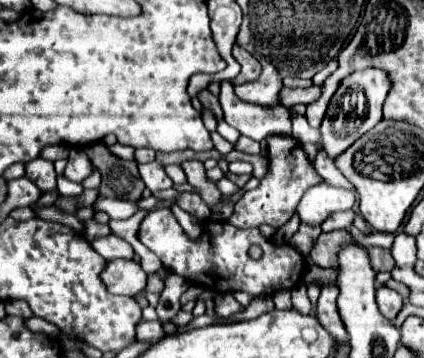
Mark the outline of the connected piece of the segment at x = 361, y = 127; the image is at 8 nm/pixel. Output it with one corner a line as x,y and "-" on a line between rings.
379,67
353,71
339,83
327,107
325,119
321,123
321,141
329,157
335,159
339,153
343,153
343,149
347,149
347,145
353,145
353,141
357,141
363,133
367,133
381,121
381,107
385,103
389,89
391,89
391,79
387,71

